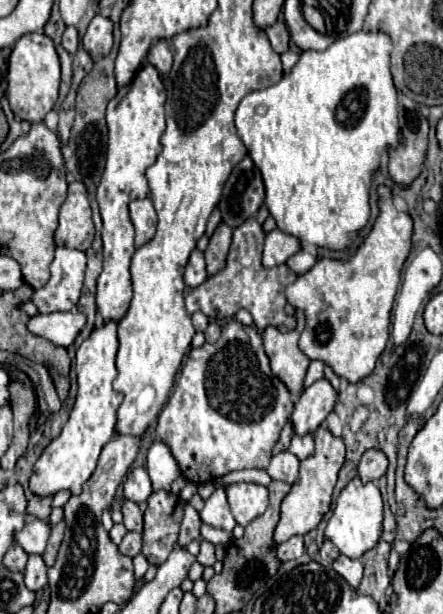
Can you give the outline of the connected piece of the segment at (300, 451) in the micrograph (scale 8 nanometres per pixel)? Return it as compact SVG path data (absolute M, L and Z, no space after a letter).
M304 435L304 437L292 437L292 443L290 443L290 449L288 449L292 455L296 455L300 461L310 457L314 453L314 439L312 435Z

